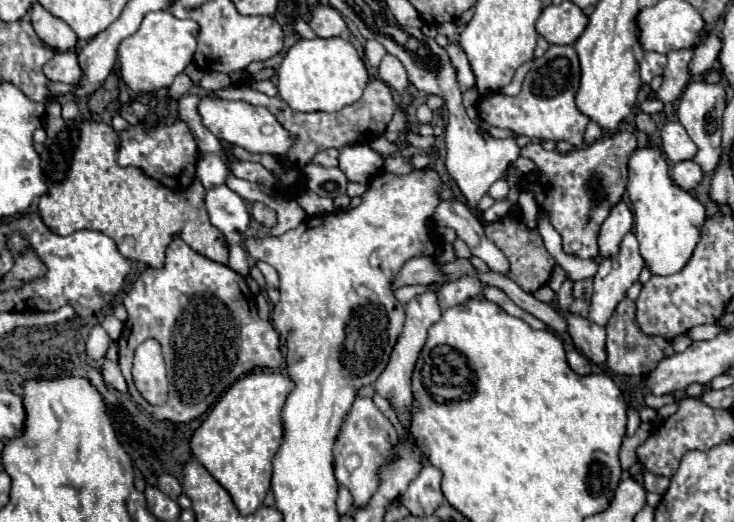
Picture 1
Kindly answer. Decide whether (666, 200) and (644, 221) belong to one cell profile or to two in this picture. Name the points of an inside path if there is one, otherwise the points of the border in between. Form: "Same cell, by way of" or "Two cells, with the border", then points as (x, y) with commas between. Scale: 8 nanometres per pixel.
Same cell, by way of (656, 200), (647, 219)

